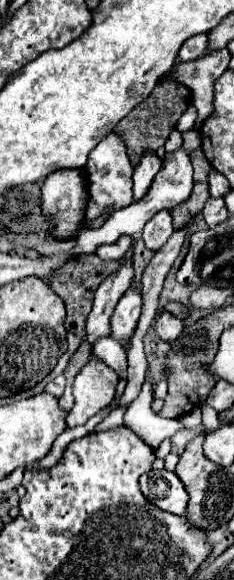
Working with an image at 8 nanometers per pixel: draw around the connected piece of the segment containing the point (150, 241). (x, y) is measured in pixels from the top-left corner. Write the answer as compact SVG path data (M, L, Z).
M168 209L156 213L144 227L144 243L148 249L152 251L158 251L166 241L168 237L174 233L174 225L172 225L172 215Z

